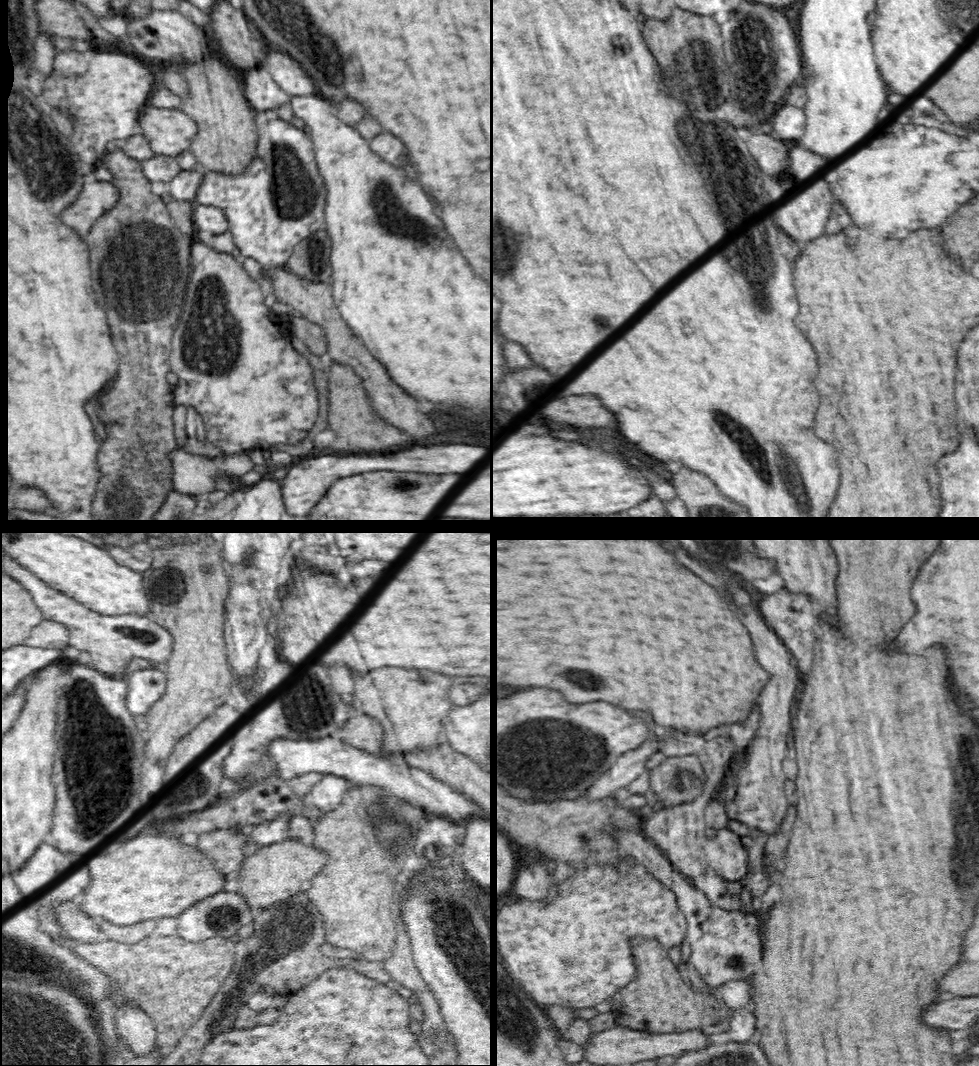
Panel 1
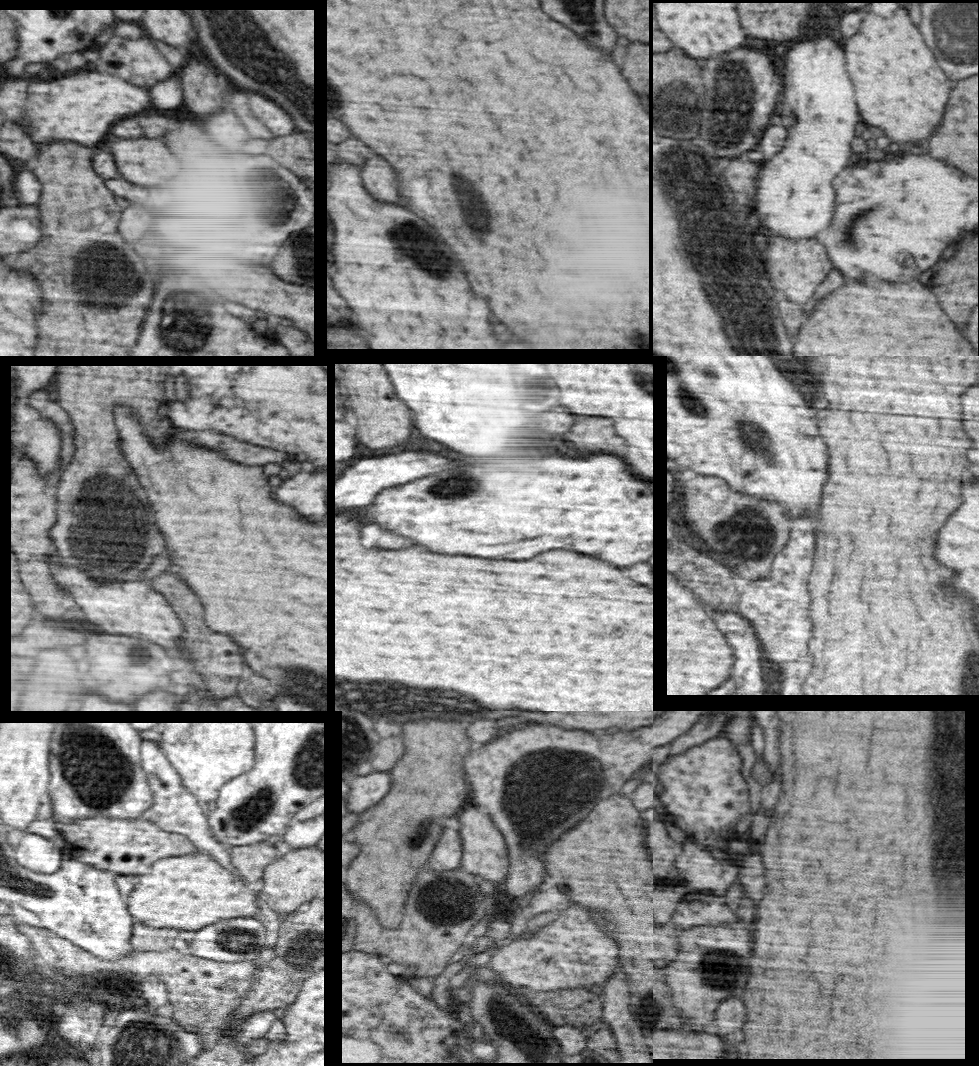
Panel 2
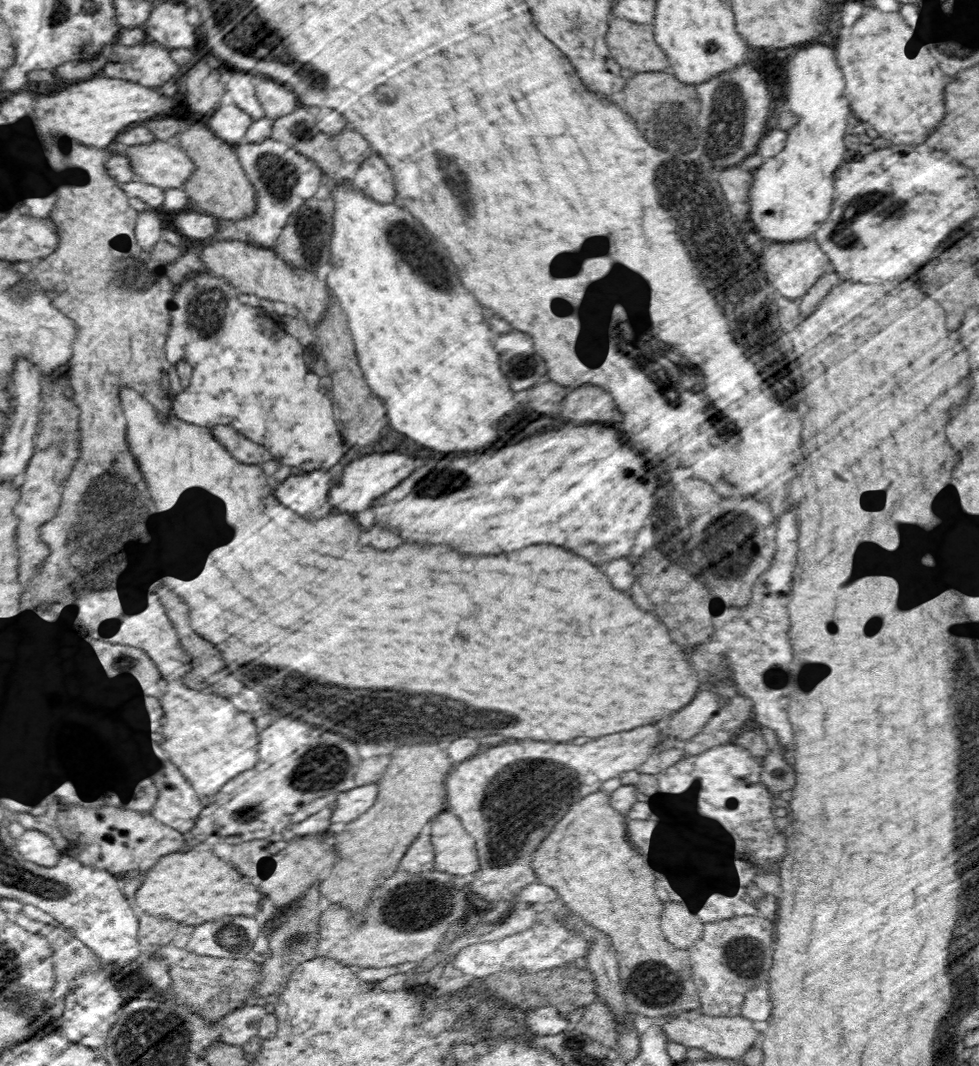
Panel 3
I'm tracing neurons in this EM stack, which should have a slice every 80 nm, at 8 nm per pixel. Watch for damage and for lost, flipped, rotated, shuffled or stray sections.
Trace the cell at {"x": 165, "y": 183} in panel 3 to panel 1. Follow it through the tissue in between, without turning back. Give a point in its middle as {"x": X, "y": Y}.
{"x": 166, "y": 131}

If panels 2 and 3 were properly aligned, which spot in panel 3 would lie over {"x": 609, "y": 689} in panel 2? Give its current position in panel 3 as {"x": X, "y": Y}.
{"x": 586, "y": 691}

